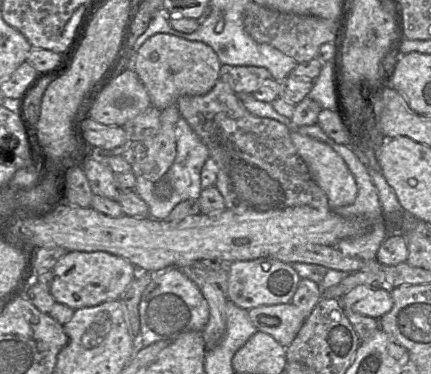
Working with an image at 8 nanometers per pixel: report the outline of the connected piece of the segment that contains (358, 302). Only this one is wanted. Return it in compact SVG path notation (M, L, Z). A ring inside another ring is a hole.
M358 285L347 292L340 302L345 309L361 315L380 319L393 307L391 289L370 288L367 285Z

